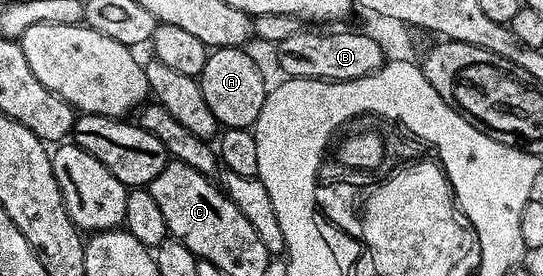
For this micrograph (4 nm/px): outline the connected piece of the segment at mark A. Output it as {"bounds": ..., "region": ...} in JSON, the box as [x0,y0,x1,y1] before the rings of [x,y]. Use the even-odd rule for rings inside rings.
{"bounds":[198,46,269,129],"region":[[[220,46],[212,49],[205,60],[205,68],[198,74],[201,96],[213,111],[220,127],[248,129],[254,127],[257,116],[269,93],[269,82],[263,79],[259,66],[247,55],[246,49],[237,46]]]}

